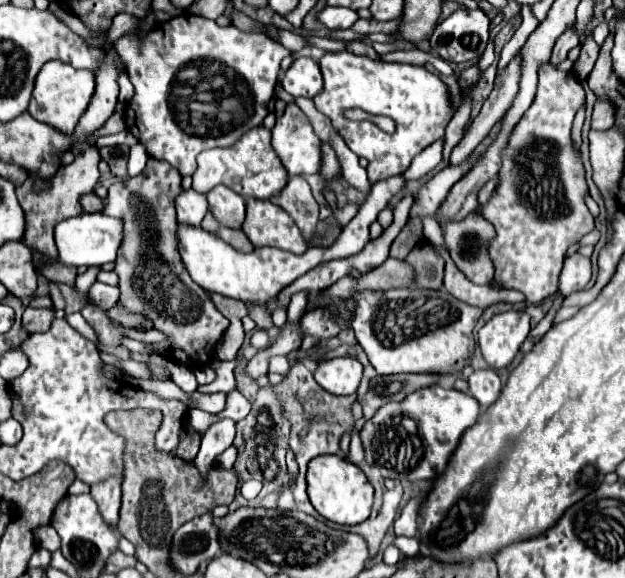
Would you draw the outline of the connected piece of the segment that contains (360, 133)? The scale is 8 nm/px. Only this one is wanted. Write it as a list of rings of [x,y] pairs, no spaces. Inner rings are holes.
[[[340,50],[326,52],[320,58],[320,70],[324,76],[324,88],[314,96],[314,104],[332,120],[332,126],[346,140],[348,148],[368,160],[368,180],[372,184],[404,174],[416,154],[444,136],[444,128],[452,118],[448,90],[446,84],[424,66],[390,64]],[[350,108],[360,108],[370,116],[390,116],[396,122],[394,134],[380,130],[370,120],[348,120],[344,112]]]

